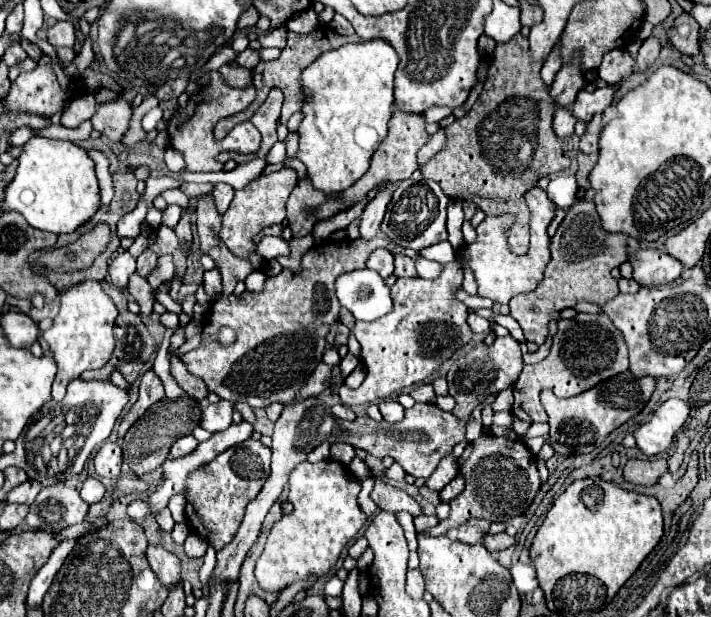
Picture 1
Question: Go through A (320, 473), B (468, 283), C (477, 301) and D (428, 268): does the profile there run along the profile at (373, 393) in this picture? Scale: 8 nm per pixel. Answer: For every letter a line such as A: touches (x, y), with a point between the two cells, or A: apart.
A: apart
B: touches (462, 271)
C: touches (461, 300)
D: touches (432, 279)

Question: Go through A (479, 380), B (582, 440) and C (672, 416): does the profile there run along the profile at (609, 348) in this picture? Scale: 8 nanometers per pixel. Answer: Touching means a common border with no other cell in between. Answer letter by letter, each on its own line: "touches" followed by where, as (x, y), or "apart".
A: touches (518, 377)
B: touches (571, 396)
C: apart

